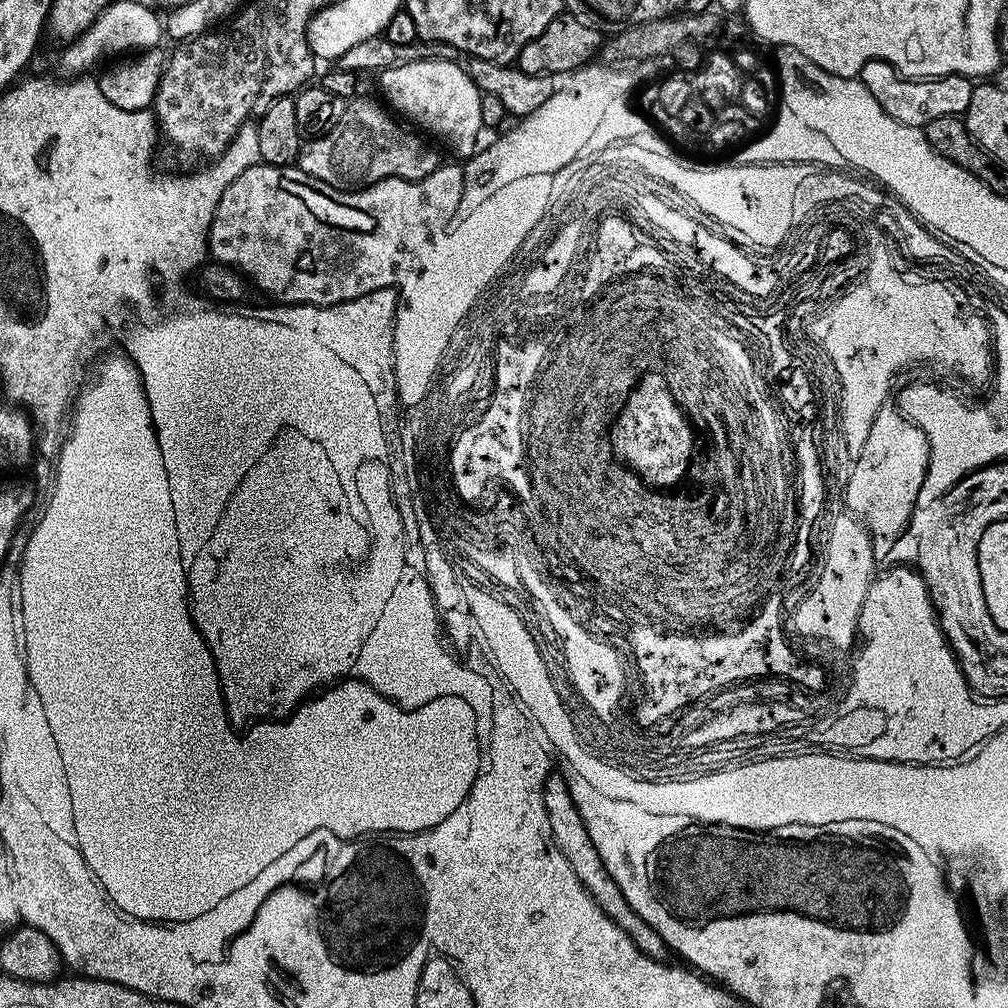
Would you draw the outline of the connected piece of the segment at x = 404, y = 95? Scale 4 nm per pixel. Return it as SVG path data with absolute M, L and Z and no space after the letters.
M412 60L409 64L387 68L378 76L379 95L393 113L399 114L405 121L413 120L408 121L413 125L421 124L416 126L445 140L456 156L467 158L477 151L476 139L484 128L479 105L482 93L461 65L459 68L452 60Z

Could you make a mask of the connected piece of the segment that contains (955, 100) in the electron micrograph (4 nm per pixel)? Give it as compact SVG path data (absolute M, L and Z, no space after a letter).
M871 60L862 66L860 81L874 94L877 109L886 110L890 118L918 129L934 118L960 116L970 106L973 81L966 76L938 76L935 78L909 78L900 75L885 60Z

